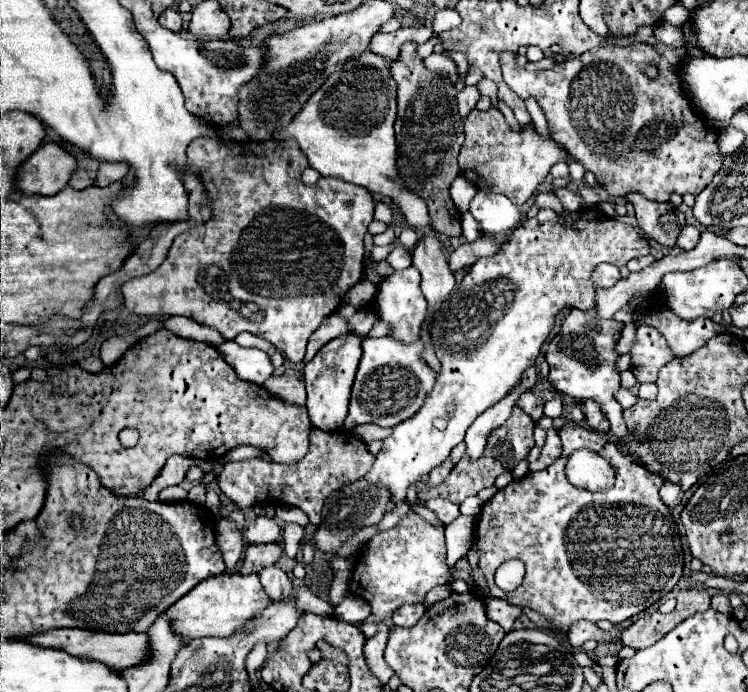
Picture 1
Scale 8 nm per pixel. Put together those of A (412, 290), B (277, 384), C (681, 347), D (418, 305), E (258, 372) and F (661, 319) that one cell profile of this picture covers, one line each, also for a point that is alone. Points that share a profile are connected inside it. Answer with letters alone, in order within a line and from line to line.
A D
B
C F
E

